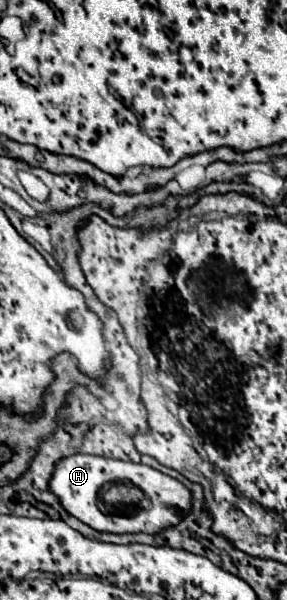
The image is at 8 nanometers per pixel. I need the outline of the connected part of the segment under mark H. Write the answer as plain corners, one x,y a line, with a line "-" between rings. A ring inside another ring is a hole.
73,454
57,460
53,476
49,480
49,492
55,494
61,506
77,520
85,522
87,526
99,532
115,532
115,534
123,532
157,534
167,526
175,526
191,508
191,494
179,480
165,476
163,472
157,472
145,464
123,462
93,454
-
127,482
133,486
133,494
105,494
107,488
111,488
113,484
127,484
-
119,496
121,496
121,512
109,512
119,510
117,508

